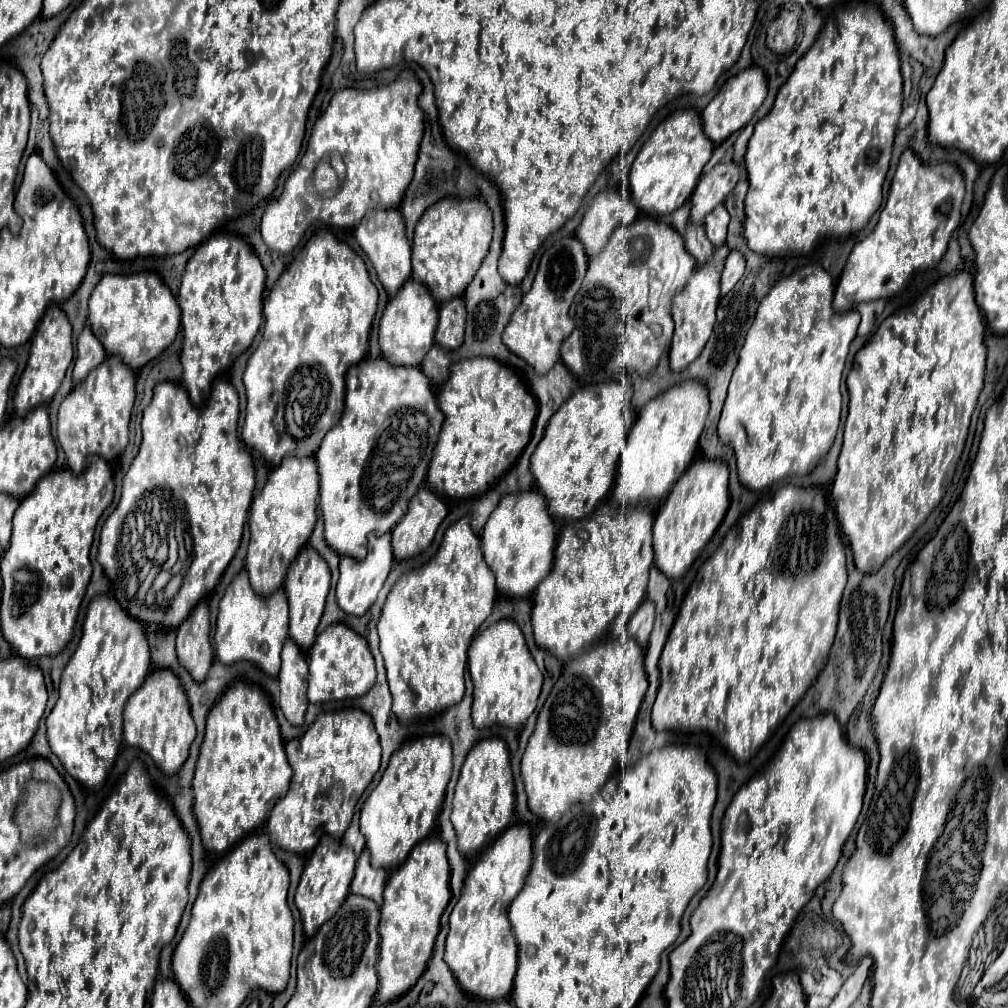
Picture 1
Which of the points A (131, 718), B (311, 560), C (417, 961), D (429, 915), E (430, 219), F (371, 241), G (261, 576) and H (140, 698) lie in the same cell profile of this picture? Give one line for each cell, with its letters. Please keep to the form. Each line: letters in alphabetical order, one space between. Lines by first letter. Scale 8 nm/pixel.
A H
B
C D
E
F
G

